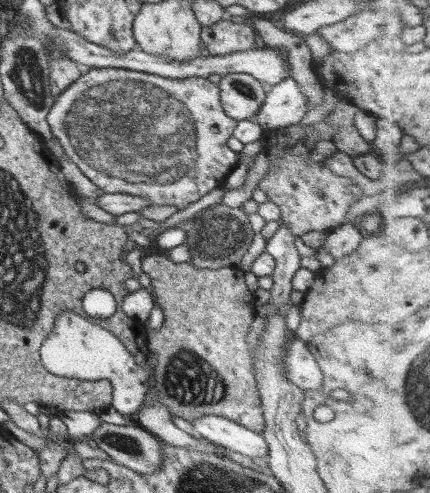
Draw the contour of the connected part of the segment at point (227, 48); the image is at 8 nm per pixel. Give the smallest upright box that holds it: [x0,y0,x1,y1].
[200,17,262,56]

